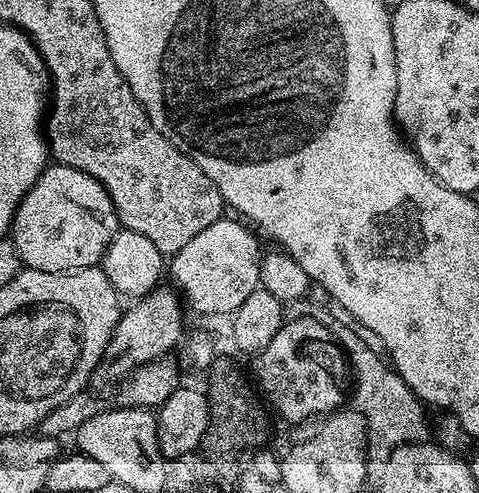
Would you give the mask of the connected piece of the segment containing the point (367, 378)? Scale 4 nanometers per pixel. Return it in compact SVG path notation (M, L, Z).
M331 323L329 333L339 342L349 361L353 376L350 406L367 424L366 446L369 463L382 466L394 448L408 442L427 441L431 437L432 428L428 426L425 403L420 401L391 365L380 354L371 351L367 343L364 343L363 339L350 328Z

